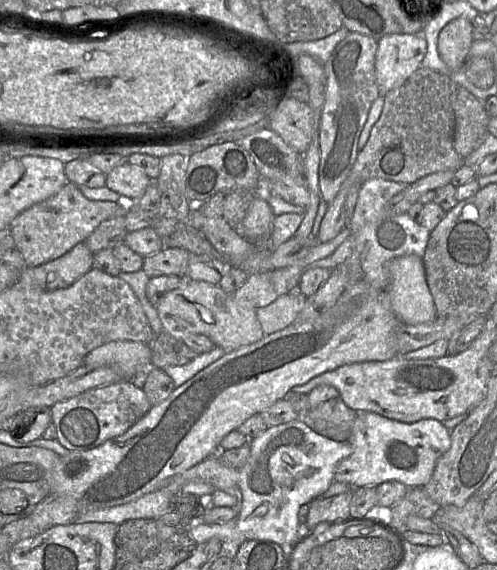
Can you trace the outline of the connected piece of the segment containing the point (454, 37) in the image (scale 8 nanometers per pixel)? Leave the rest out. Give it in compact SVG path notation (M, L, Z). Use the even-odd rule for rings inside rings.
M466 18L454 19L441 30L438 52L450 72L463 67L473 41L473 26Z

